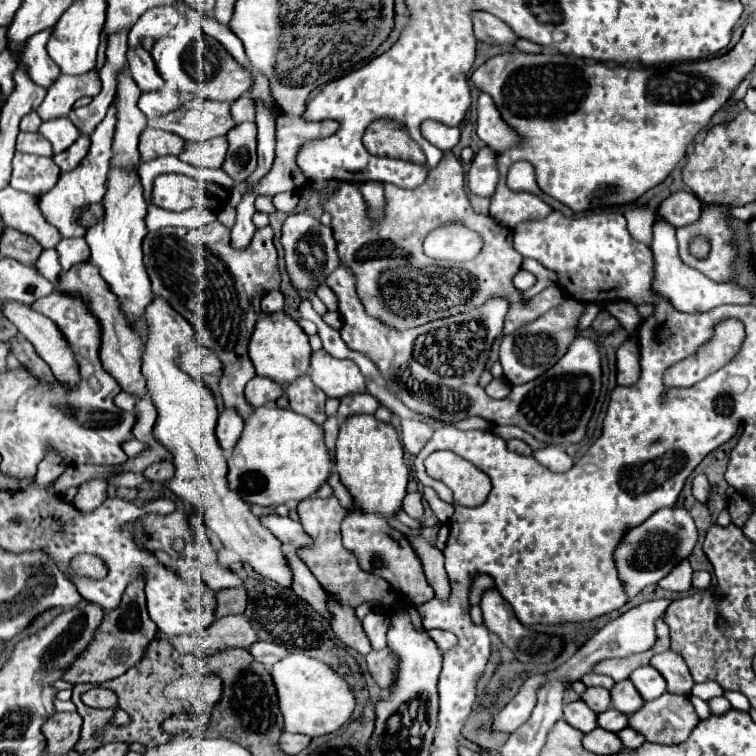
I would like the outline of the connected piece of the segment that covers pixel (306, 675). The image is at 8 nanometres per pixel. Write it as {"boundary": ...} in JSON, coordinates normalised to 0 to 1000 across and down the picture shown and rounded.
{"boundary":[[[401,862],[385,864],[361,878],[358,897],[369,921],[369,939],[374,947],[374,966],[390,971],[406,971],[411,976],[438,971],[448,966],[470,937],[464,910],[443,892],[433,878],[401,868]]]}

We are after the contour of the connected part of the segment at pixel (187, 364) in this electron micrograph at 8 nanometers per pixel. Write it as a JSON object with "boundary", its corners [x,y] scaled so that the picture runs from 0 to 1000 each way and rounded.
{"boundary":[[[255,458],[253,466],[245,466],[242,471],[237,471],[237,484],[245,492],[250,492],[258,503],[269,495],[290,497],[290,492],[295,492],[295,479],[284,471],[284,466],[269,458]]]}

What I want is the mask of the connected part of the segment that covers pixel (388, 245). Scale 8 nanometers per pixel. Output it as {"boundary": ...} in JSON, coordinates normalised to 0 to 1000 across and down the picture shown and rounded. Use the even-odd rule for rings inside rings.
{"boundary":[[[589,201],[581,220],[570,224],[565,238],[554,249],[533,251],[528,246],[509,243],[509,280],[512,283],[504,294],[491,294],[485,288],[483,267],[475,254],[474,243],[448,241],[446,254],[430,267],[430,280],[435,280],[440,288],[438,302],[440,302],[440,310],[446,317],[448,344],[451,344],[451,349],[459,349],[459,354],[464,354],[464,360],[470,360],[470,381],[472,381],[475,397],[480,397],[480,407],[485,407],[485,415],[496,418],[501,426],[512,429],[515,434],[522,434],[522,437],[549,434],[554,429],[565,429],[570,423],[591,421],[591,418],[615,413],[626,405],[634,405],[647,392],[668,392],[676,399],[676,410],[668,418],[665,442],[676,442],[687,431],[697,429],[700,423],[708,423],[710,418],[721,415],[726,407],[731,407],[747,397],[737,378],[726,378],[716,389],[710,389],[700,402],[689,402],[689,397],[681,386],[681,378],[679,378],[679,365],[681,365],[681,360],[687,360],[692,339],[687,339],[687,333],[679,328],[679,315],[676,315],[673,302],[657,296],[649,286],[628,283],[623,278],[620,262],[615,257],[612,235],[615,235],[615,228],[612,228],[610,214],[599,206],[599,201]],[[594,294],[610,294],[612,299],[626,302],[626,307],[631,307],[636,312],[639,328],[636,328],[634,339],[628,339],[628,344],[607,349],[607,347],[591,347],[591,344],[573,344],[573,341],[562,339],[562,333],[560,333],[562,312],[570,304],[575,304],[581,296],[594,296]]]}

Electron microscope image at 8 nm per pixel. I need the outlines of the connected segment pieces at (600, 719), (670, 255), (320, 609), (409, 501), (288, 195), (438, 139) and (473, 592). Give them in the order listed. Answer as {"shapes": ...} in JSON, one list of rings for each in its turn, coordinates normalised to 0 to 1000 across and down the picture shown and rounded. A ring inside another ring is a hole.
{"shapes":[[[[806,937],[800,942],[795,942],[790,947],[790,958],[798,963],[798,966],[806,966],[806,968],[819,968],[829,960],[829,947],[821,944],[819,939],[813,937]]],[[[869,291],[864,296],[864,320],[861,320],[864,336],[866,336],[866,373],[864,384],[874,392],[882,392],[896,410],[903,413],[933,413],[954,402],[993,402],[996,399],[996,384],[978,378],[978,376],[951,376],[938,368],[933,368],[927,360],[906,352],[898,344],[896,336],[896,317],[893,304],[885,294]]],[[[390,730],[380,733],[380,741],[388,751],[388,783],[401,791],[425,817],[438,823],[438,815],[433,815],[433,786],[417,767],[417,762],[409,757],[409,751],[390,735]]],[[[538,651],[536,661],[533,661],[533,675],[538,677],[538,683],[557,688],[561,677],[558,655],[554,651]]],[[[374,254],[361,259],[361,270],[366,278],[372,280],[388,280],[393,272],[393,257],[390,254]]],[[[562,159],[557,164],[557,175],[573,193],[578,193],[586,201],[597,198],[607,188],[607,169],[597,169],[575,159]]],[[[631,759],[631,762],[626,765],[623,775],[620,775],[620,799],[623,799],[623,802],[631,802],[639,780],[642,780],[642,778],[649,778],[649,775],[652,775],[649,762],[644,762],[644,759]]]]}

